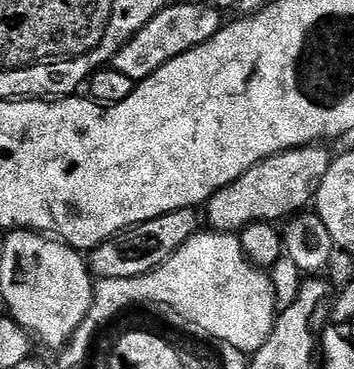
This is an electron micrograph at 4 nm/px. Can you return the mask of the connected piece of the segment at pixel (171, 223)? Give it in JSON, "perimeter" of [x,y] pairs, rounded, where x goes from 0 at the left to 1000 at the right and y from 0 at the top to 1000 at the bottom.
{"perimeter":[[[517,564],[460,575],[446,591],[401,602],[359,629],[339,629],[257,675],[246,686],[243,713],[271,759],[390,753],[466,715],[506,672],[525,667],[525,656],[537,656],[537,645],[548,645],[568,618],[571,585],[556,566]]]}

